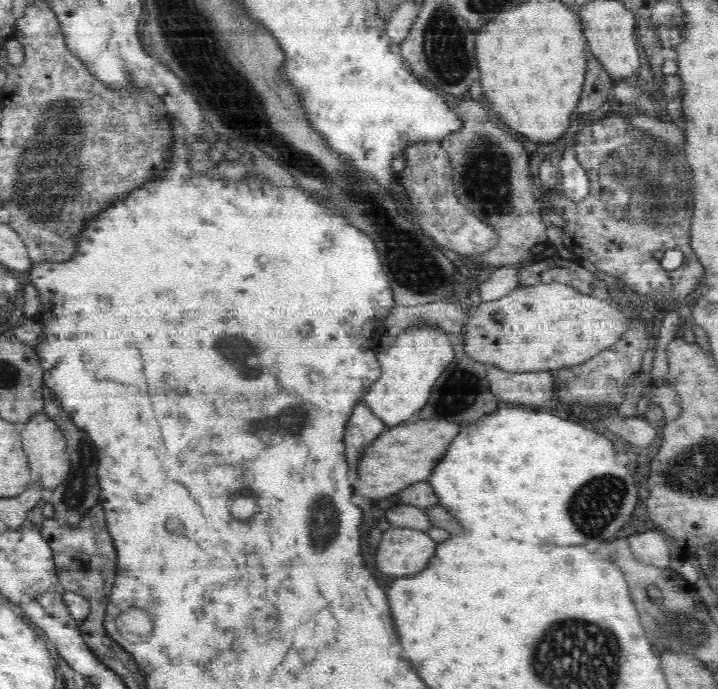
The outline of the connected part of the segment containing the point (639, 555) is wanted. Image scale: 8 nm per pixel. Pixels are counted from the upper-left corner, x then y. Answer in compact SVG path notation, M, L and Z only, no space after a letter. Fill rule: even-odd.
M660 530L635 534L627 539L636 560L658 568L669 566L670 548L667 537Z

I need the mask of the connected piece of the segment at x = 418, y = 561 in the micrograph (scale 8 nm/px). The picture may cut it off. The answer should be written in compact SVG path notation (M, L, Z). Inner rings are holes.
M392 527L384 531L382 542L378 544L374 566L382 574L408 576L426 568L435 556L438 546L426 531L411 527Z

